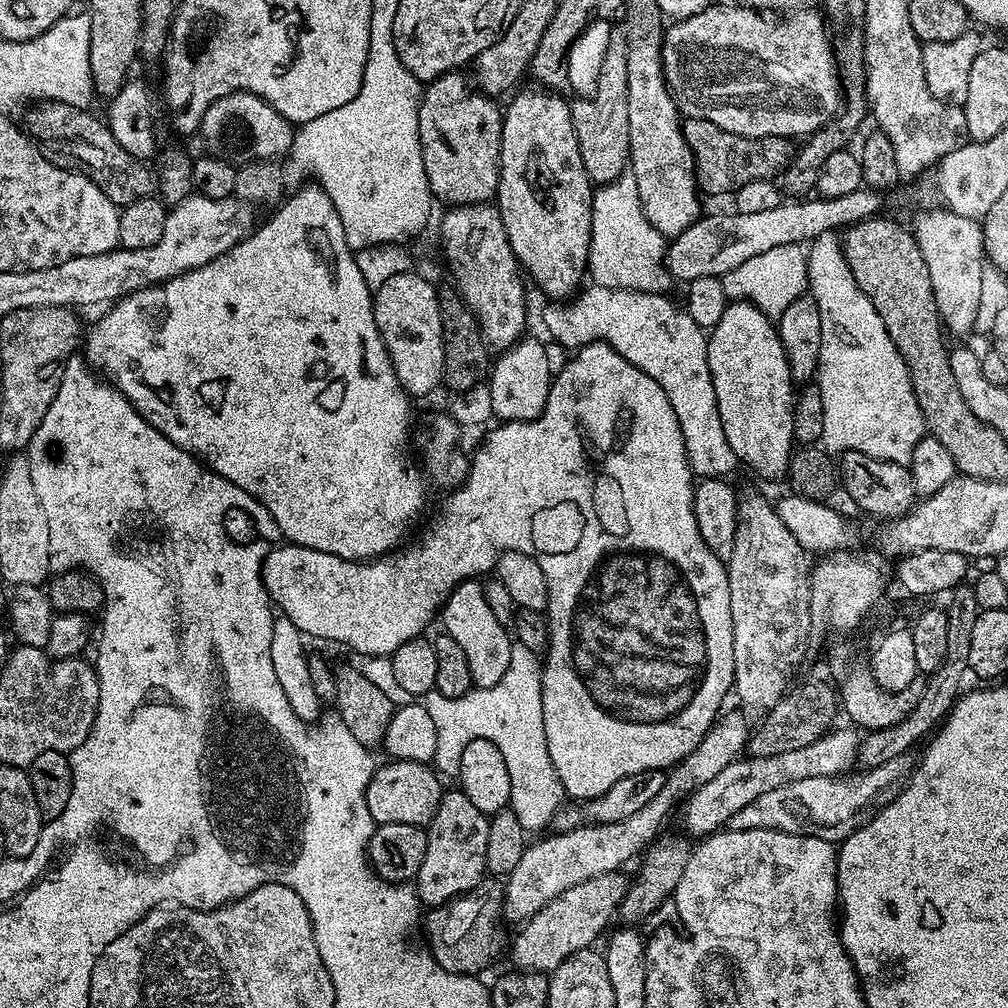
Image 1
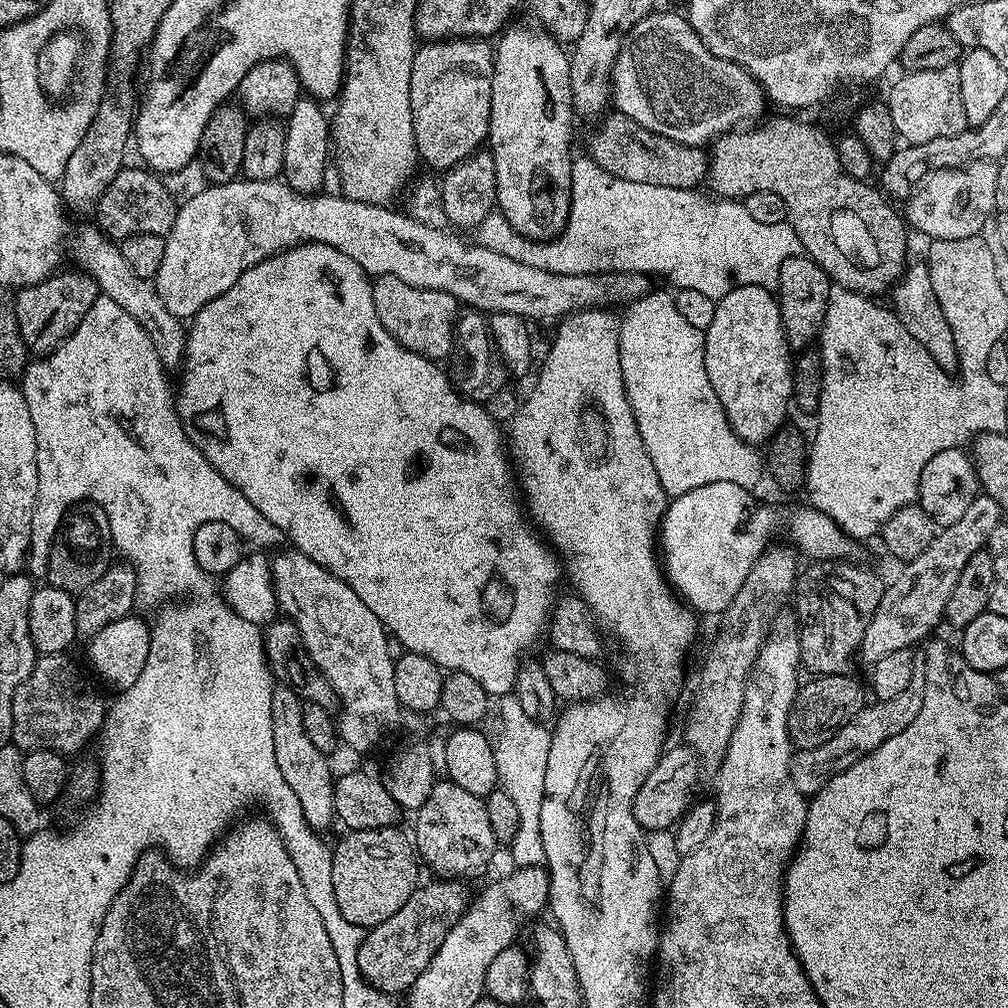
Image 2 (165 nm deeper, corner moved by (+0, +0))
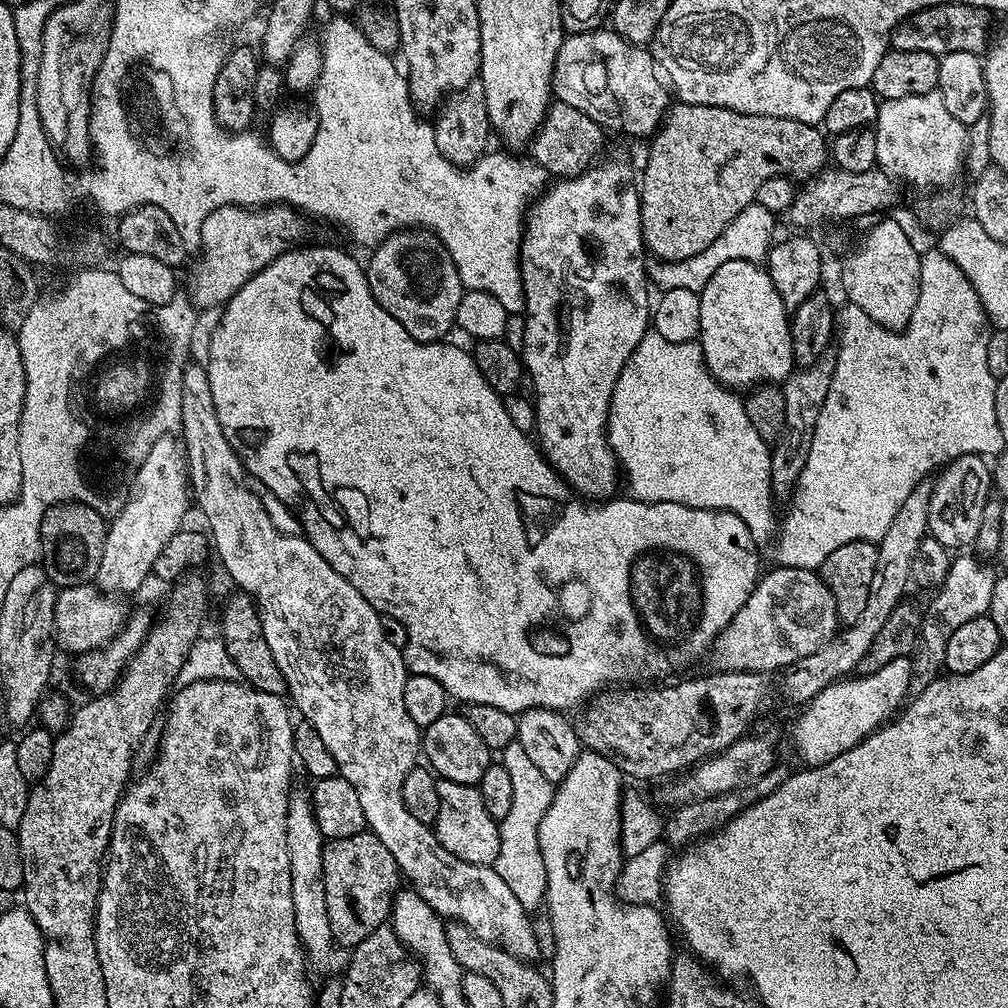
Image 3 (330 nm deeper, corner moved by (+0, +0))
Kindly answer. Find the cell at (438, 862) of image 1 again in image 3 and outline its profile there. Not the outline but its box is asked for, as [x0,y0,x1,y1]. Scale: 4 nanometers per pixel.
[434,779,500,865]

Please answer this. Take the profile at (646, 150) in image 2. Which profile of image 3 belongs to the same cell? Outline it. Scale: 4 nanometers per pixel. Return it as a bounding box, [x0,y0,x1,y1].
[530,102,606,177]

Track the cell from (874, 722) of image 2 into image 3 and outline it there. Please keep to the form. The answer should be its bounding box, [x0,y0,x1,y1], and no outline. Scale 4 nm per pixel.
[908,554,998,698]

